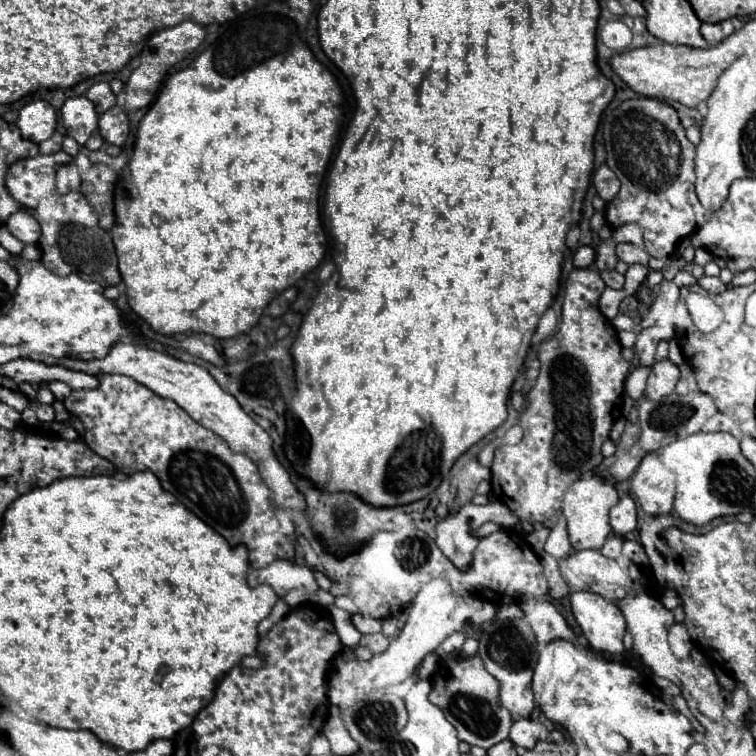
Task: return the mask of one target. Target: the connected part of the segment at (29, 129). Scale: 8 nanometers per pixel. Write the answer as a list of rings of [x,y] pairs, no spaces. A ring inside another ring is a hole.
[[[37,99],[27,103],[21,111],[19,111],[19,119],[17,119],[17,127],[21,129],[23,139],[29,139],[33,143],[41,143],[45,139],[51,137],[57,125],[57,112],[51,103]]]

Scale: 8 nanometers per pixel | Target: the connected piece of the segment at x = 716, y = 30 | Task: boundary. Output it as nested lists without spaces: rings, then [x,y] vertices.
[[[729,19],[719,21],[719,23],[703,23],[703,25],[701,25],[701,35],[703,35],[711,45],[721,43],[721,41],[727,39],[733,31],[735,31],[735,27],[733,27],[733,23],[731,23]]]

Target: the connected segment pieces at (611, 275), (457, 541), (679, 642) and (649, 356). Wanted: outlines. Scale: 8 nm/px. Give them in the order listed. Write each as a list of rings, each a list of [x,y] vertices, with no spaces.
[[[607,269],[607,271],[601,271],[599,275],[601,275],[601,279],[603,279],[603,281],[605,281],[609,287],[615,287],[615,289],[623,287],[623,275],[619,275],[615,269]]]
[[[493,501],[489,505],[475,505],[475,503],[467,503],[455,517],[449,517],[445,521],[441,521],[437,525],[437,547],[443,551],[443,555],[459,569],[459,571],[467,571],[473,563],[473,553],[475,553],[475,547],[477,547],[477,541],[467,533],[469,529],[473,527],[479,527],[481,523],[485,521],[501,521],[501,529],[515,529],[519,525],[519,517],[503,503],[499,501]]]
[[[675,621],[671,627],[669,627],[669,643],[671,643],[671,649],[677,657],[687,657],[689,655],[689,649],[691,649],[691,635],[685,627],[685,623],[681,621]]]
[[[657,325],[647,327],[639,333],[633,351],[635,351],[637,361],[639,361],[641,367],[653,367],[655,365],[655,351],[657,351],[659,341],[663,341],[663,339],[665,339],[665,333]]]

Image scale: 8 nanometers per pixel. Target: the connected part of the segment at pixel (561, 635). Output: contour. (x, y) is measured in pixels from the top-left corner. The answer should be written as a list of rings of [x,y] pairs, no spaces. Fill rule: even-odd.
[[[527,599],[521,603],[523,619],[531,625],[539,643],[549,643],[553,639],[571,639],[576,642],[576,635],[563,615],[547,599]]]

